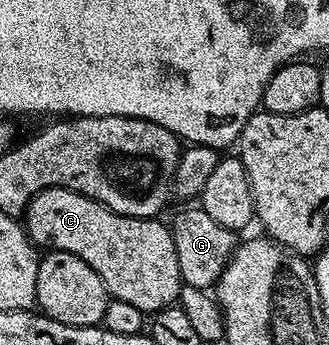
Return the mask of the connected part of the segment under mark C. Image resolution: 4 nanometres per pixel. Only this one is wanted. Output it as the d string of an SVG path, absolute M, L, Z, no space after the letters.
M45 188L23 213L23 227L34 245L83 258L103 278L103 286L112 299L131 302L146 314L176 305L182 287L173 233L168 223L161 222L112 212L98 200L69 188Z

